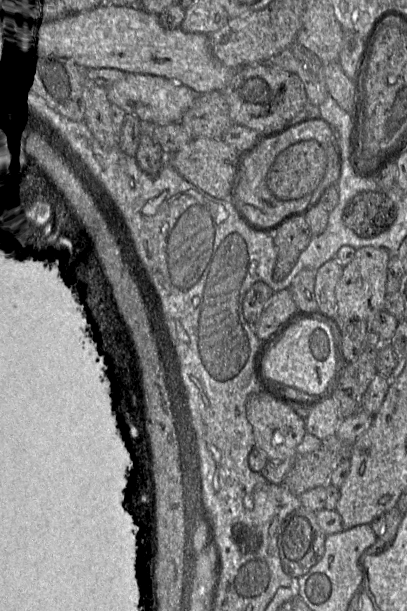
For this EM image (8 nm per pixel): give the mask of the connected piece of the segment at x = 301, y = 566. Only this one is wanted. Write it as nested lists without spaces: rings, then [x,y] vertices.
[[[301,506],[290,513],[278,530],[278,549],[285,572],[294,579],[305,575],[323,557],[326,536],[317,523],[316,512]]]

